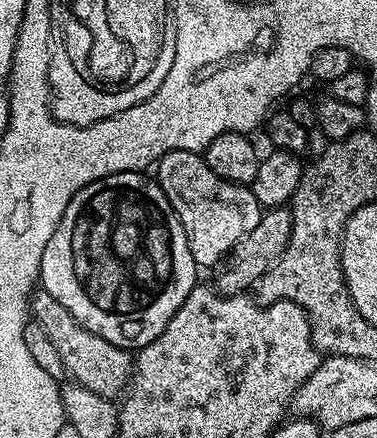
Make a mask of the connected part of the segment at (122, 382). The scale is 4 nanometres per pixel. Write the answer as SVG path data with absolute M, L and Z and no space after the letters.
M41 287L36 288L29 298L29 313L41 331L49 335L53 347L57 347L57 355L61 355L64 370L70 376L72 373L75 376L72 378L78 384L89 387L89 391L97 391L97 395L112 399L124 392L133 368L133 357L128 350L101 339L101 335L93 335L93 331L75 321L73 315L69 315L69 311L65 311L65 307L61 307L61 303L57 303L57 299L53 299L53 295Z

